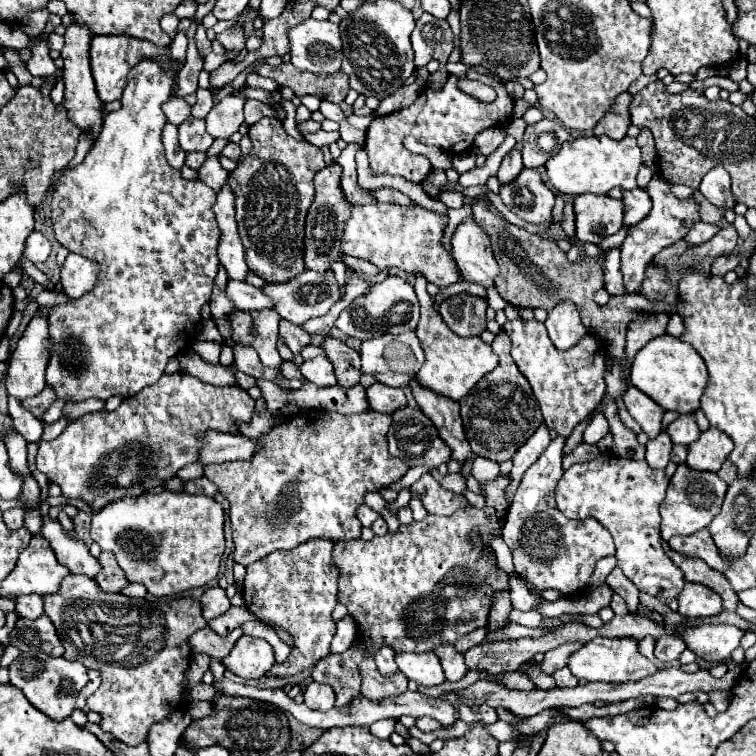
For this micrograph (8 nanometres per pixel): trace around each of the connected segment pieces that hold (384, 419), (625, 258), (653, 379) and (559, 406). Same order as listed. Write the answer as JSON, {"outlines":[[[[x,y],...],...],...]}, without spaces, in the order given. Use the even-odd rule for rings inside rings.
{"outlines":[[[[300,411],[296,415],[288,415],[268,433],[258,437],[256,441],[262,445],[262,449],[256,451],[248,461],[206,465],[204,477],[210,479],[230,503],[228,515],[232,521],[232,537],[236,545],[234,561],[250,565],[258,559],[264,559],[276,549],[294,549],[296,545],[316,537],[326,537],[332,541],[358,539],[362,525],[356,519],[356,511],[364,503],[364,495],[368,491],[378,493],[380,489],[390,487],[410,469],[404,461],[388,453],[386,433],[390,425],[392,415],[376,411],[366,411],[358,415]],[[288,493],[298,499],[296,505],[286,503]]],[[[655,175],[648,187],[646,193],[652,199],[652,209],[650,213],[636,225],[632,225],[626,233],[626,239],[622,241],[622,275],[624,275],[624,285],[626,285],[626,293],[638,293],[640,285],[644,281],[644,269],[648,267],[648,263],[654,259],[656,253],[660,253],[660,249],[666,249],[670,245],[674,245],[676,241],[680,241],[688,229],[700,221],[700,213],[696,209],[696,199],[690,195],[688,199],[678,199],[672,195],[670,191],[670,183],[664,181],[661,175]]],[[[662,335],[652,339],[636,353],[630,371],[630,383],[652,397],[664,411],[692,413],[700,407],[700,397],[708,385],[708,371],[692,345],[670,335]]],[[[536,319],[506,321],[502,325],[502,331],[512,339],[512,359],[518,365],[520,373],[530,381],[546,425],[554,427],[558,435],[568,437],[574,425],[584,421],[606,393],[604,371],[608,358],[604,355],[602,339],[586,333],[582,341],[578,341],[572,349],[558,351],[552,345],[546,327]]]]}

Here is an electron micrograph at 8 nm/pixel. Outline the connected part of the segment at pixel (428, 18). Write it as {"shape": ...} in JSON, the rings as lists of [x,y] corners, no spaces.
{"shape":[[[424,13],[410,35],[414,49],[416,67],[424,67],[428,61],[436,59],[442,65],[448,61],[448,55],[454,49],[454,35],[448,21],[440,21],[430,13]]]}

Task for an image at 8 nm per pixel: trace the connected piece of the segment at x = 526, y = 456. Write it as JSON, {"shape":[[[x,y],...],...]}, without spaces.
{"shape":[[[540,425],[538,431],[514,453],[514,457],[512,457],[514,467],[512,467],[512,473],[510,473],[512,483],[508,487],[508,497],[514,497],[522,475],[526,473],[526,469],[530,469],[534,465],[534,461],[542,455],[542,451],[548,447],[548,443],[550,443],[550,433],[544,425]]]}

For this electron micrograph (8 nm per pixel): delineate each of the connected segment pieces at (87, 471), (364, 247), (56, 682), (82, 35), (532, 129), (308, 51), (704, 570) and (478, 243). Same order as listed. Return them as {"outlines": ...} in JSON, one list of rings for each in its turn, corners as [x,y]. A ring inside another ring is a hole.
{"outlines":[[[[188,373],[162,375],[154,385],[144,387],[134,401],[122,401],[114,413],[88,413],[82,419],[72,421],[54,441],[40,441],[36,467],[52,483],[62,487],[66,499],[82,499],[98,511],[120,497],[120,491],[114,485],[106,485],[102,489],[96,487],[96,469],[102,467],[110,453],[124,449],[134,441],[146,451],[144,461],[152,463],[154,477],[166,481],[184,465],[196,463],[202,435],[208,429],[232,433],[234,421],[248,421],[252,413],[254,399],[240,387],[214,387]]],[[[398,203],[352,205],[352,215],[346,221],[344,233],[342,233],[342,239],[340,239],[340,251],[344,255],[370,261],[380,271],[396,267],[396,269],[402,269],[404,273],[410,273],[410,275],[422,275],[422,277],[426,277],[428,283],[434,283],[438,287],[448,287],[448,285],[456,283],[460,279],[460,275],[458,275],[456,263],[452,261],[448,251],[442,247],[442,237],[444,237],[446,225],[448,225],[448,215],[424,209],[420,205],[410,205],[410,207],[402,207]]],[[[22,653],[16,661],[12,661],[8,671],[10,671],[10,683],[18,687],[38,711],[42,711],[54,721],[70,717],[70,713],[74,711],[76,695],[88,683],[88,673],[84,665],[76,661],[66,661],[64,657],[50,657],[46,653],[36,653],[36,655]]],[[[70,23],[66,27],[66,45],[64,49],[60,51],[62,59],[64,59],[64,85],[66,85],[66,95],[64,95],[64,107],[68,109],[68,117],[72,123],[76,123],[82,131],[92,131],[94,135],[100,133],[100,127],[102,127],[102,117],[100,117],[100,99],[98,99],[98,93],[94,89],[94,79],[90,75],[90,55],[88,55],[88,49],[90,49],[90,39],[92,39],[92,33],[86,25],[80,25],[80,23]]],[[[542,119],[534,125],[528,125],[522,137],[522,159],[524,159],[524,167],[532,167],[532,169],[540,169],[544,167],[544,163],[548,161],[550,155],[556,153],[556,149],[564,143],[564,141],[572,141],[572,135],[568,129],[564,129],[562,125],[558,125],[556,119]],[[550,133],[556,139],[556,145],[552,147],[552,151],[544,151],[538,145],[540,135]]],[[[308,19],[288,33],[290,63],[310,73],[336,73],[342,61],[342,39],[336,23]]],[[[662,541],[662,547],[666,549],[666,553],[668,553],[668,557],[674,561],[674,565],[684,571],[686,581],[702,583],[702,585],[710,587],[712,591],[716,591],[716,593],[722,597],[724,609],[736,611],[738,595],[736,595],[734,589],[728,585],[728,579],[726,579],[722,573],[710,569],[710,567],[708,567],[704,561],[700,561],[700,559],[688,559],[688,557],[684,557],[684,555],[680,555],[680,553],[676,553],[676,551],[672,551],[672,549],[668,547],[668,543],[664,543],[664,541]]],[[[472,217],[454,229],[450,245],[454,261],[458,263],[466,281],[474,281],[486,289],[494,287],[498,263],[494,259],[486,231]]]]}

